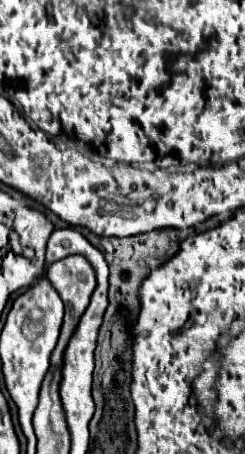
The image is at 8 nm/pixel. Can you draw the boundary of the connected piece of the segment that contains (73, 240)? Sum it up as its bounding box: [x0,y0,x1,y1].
[46,228,110,276]

